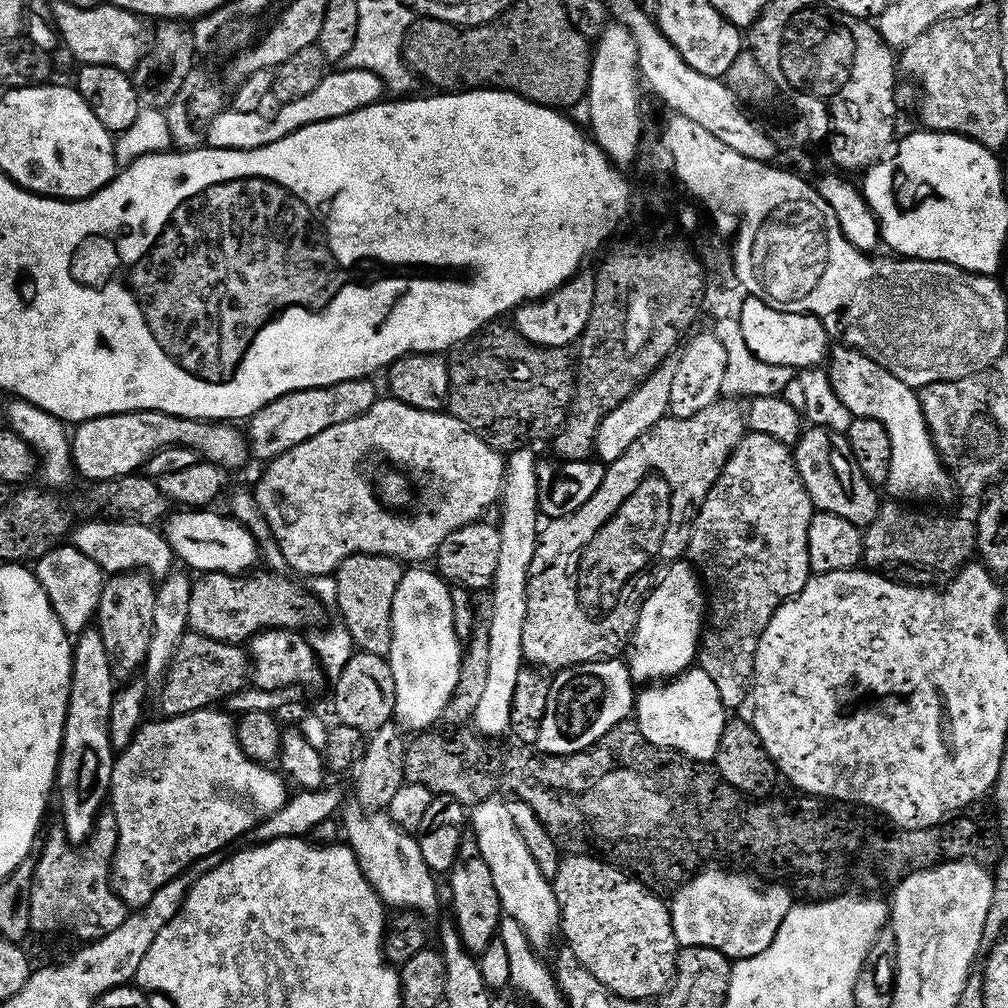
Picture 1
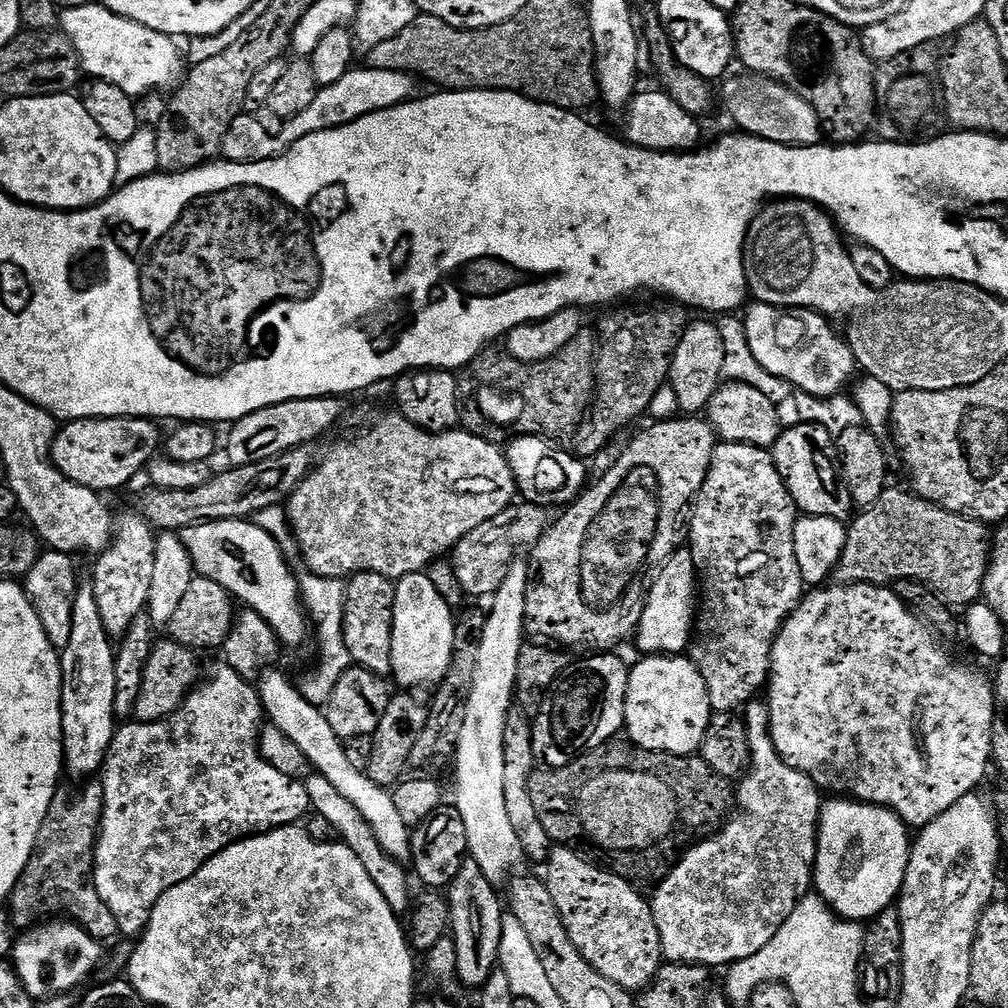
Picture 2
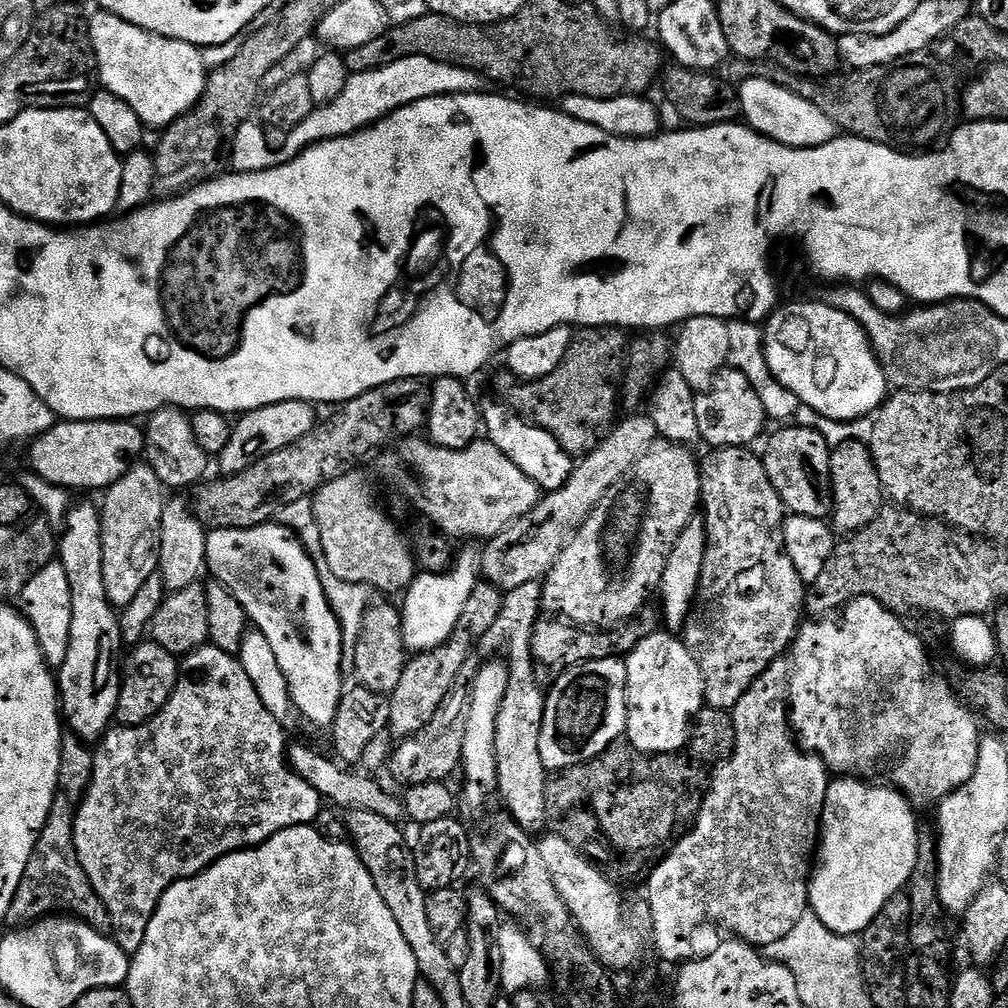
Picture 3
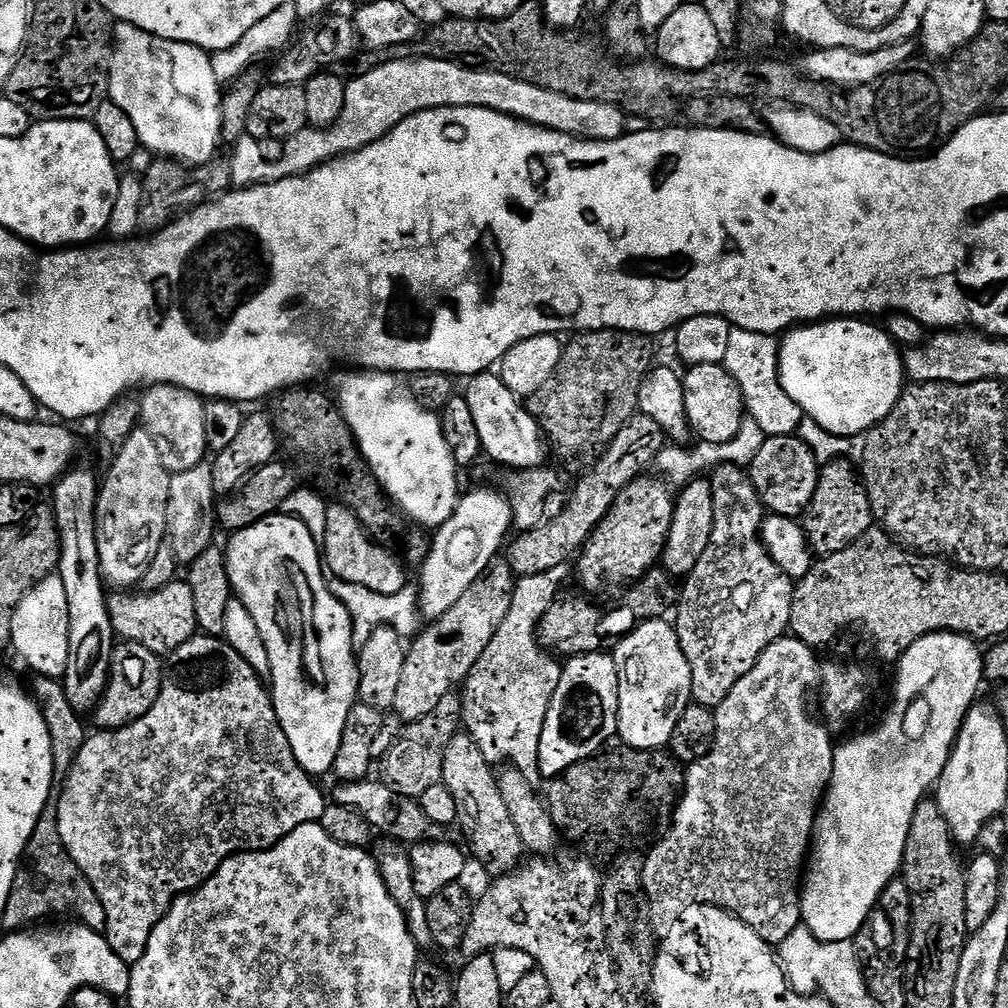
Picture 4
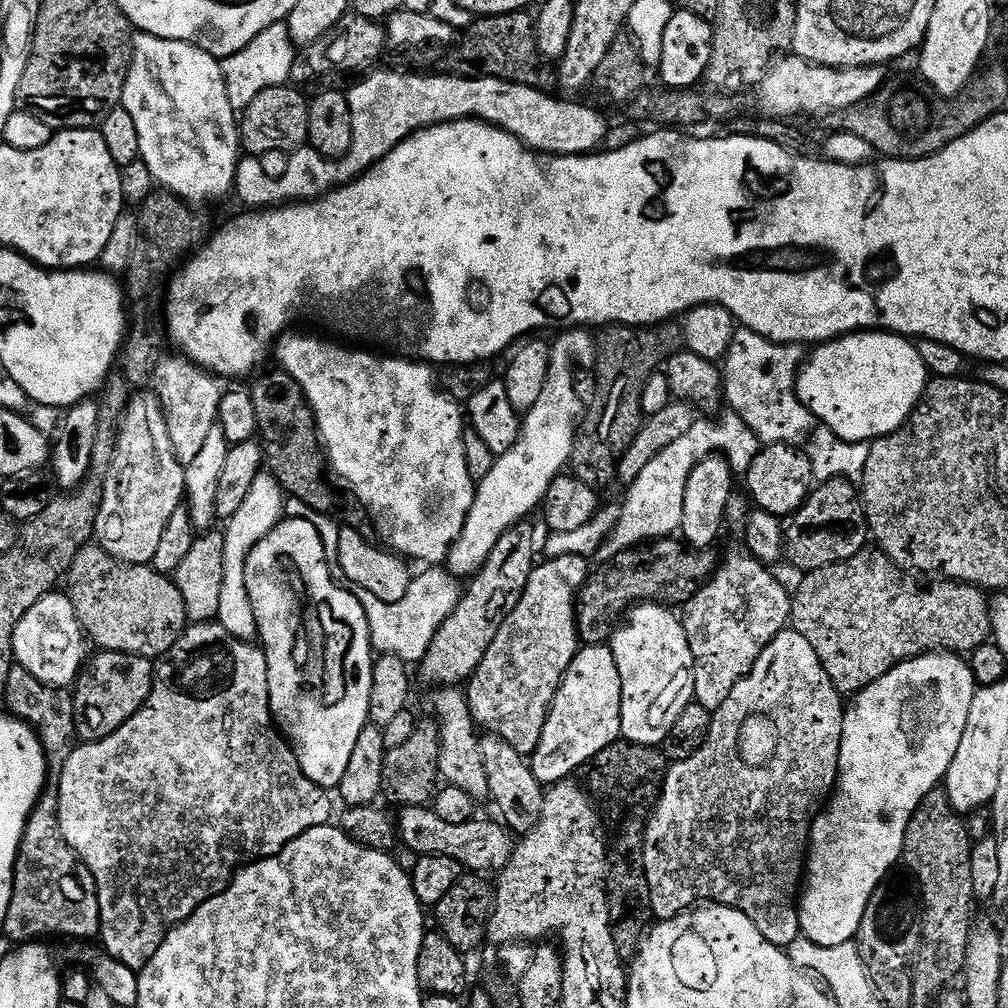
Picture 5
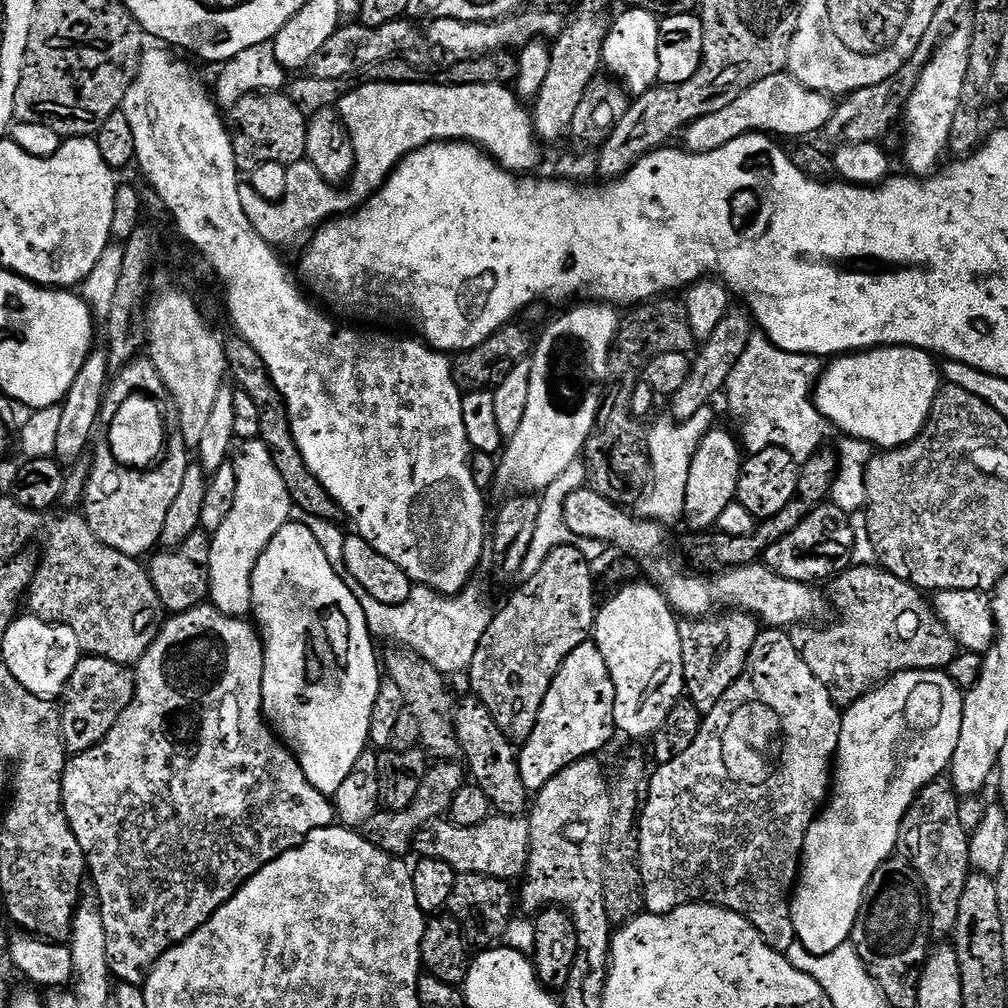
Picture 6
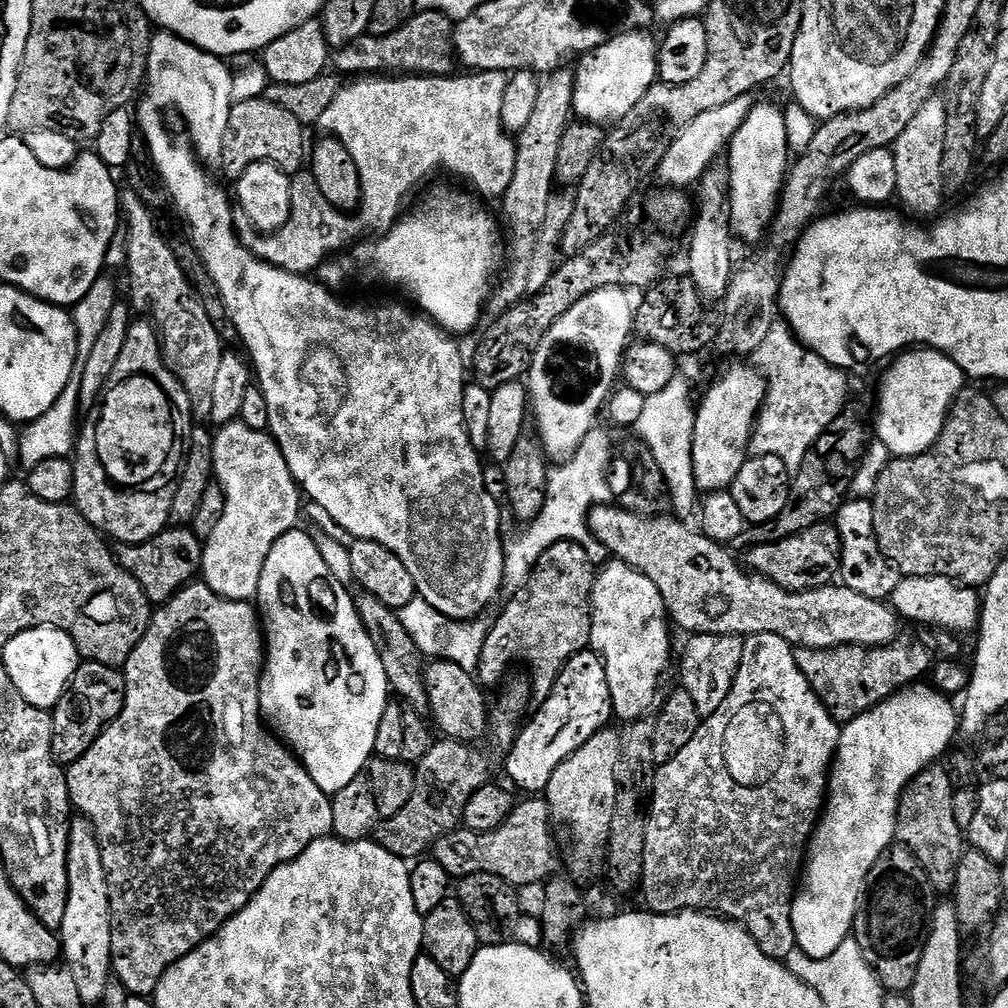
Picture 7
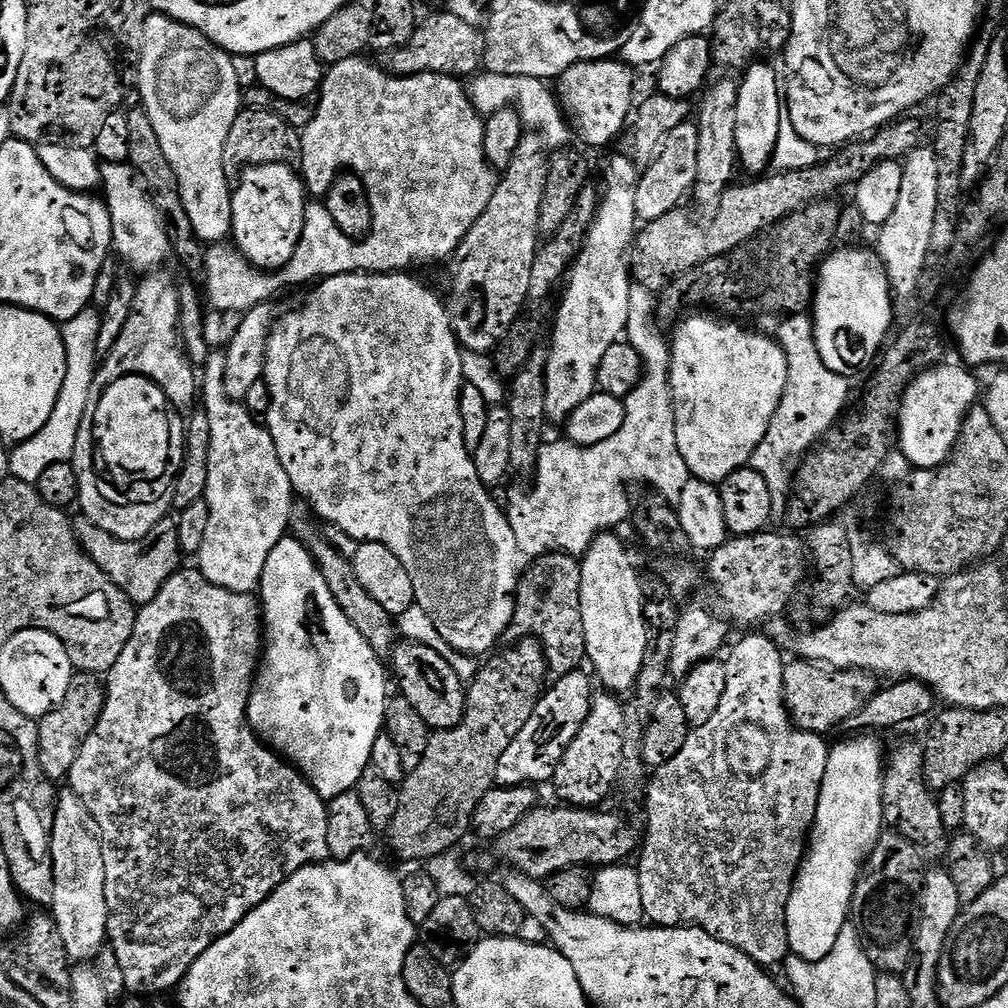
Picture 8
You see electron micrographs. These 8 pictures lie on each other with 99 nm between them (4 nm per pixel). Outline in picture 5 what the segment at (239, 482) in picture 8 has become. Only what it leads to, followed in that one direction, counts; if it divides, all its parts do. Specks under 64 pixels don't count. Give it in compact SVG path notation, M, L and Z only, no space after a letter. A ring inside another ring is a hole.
M267 470L261 471L260 475L254 478L254 482L250 486L250 494L246 494L246 502L242 502L238 514L231 516L222 528L226 554L224 554L225 564L222 573L222 595L220 595L216 620L226 631L234 634L234 638L239 640L252 642L258 636L254 606L250 602L250 594L246 590L248 555L250 550L254 550L254 546L258 546L258 542L262 542L262 538L266 538L270 534L270 530L274 530L279 526L280 521L285 519L285 499L286 493L280 487L280 483L273 478L272 473Z

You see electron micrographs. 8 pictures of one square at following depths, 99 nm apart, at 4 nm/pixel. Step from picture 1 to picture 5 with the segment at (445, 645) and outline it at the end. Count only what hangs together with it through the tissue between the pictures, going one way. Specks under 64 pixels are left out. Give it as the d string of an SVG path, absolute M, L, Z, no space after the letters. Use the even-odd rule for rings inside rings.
M570 328L559 333L556 341L551 341L548 353L550 364L546 370L546 380L542 382L542 394L538 402L534 402L532 409L523 417L520 425L520 436L510 450L499 453L494 462L494 470L486 474L476 484L476 497L470 506L470 514L462 526L462 532L452 544L448 552L446 568L457 578L471 578L480 571L480 567L490 558L490 550L498 546L498 538L521 523L532 511L539 509L544 503L544 496L556 477L569 467L572 459L574 441L578 436L576 423L580 420L580 396L576 393L576 371L579 368L591 369L596 363L596 340L591 331L583 328Z

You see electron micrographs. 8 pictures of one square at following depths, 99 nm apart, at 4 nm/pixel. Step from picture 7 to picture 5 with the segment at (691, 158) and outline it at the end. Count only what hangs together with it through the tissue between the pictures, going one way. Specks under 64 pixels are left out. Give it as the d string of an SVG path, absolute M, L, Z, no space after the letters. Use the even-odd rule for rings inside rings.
M795 54L785 55L784 59L777 60L775 66L768 71L766 78L758 86L760 92L760 108L763 115L768 118L796 118L805 112L808 116L816 116L819 112L831 114L840 112L843 108L849 108L855 104L861 104L868 100L889 79L889 69L884 66L873 66L870 68L824 68L821 64L811 64Z

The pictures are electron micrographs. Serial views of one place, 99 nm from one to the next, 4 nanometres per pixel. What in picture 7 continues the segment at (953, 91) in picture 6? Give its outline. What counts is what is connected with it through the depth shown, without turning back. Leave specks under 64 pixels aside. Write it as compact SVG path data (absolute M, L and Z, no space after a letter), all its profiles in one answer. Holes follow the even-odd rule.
M933 98L922 106L922 110L918 110L910 126L902 130L901 136L890 149L894 170L898 170L895 199L900 200L899 207L905 213L913 212L916 216L932 218L941 211L940 203L946 200L942 178L942 142L946 142L946 106L943 99Z

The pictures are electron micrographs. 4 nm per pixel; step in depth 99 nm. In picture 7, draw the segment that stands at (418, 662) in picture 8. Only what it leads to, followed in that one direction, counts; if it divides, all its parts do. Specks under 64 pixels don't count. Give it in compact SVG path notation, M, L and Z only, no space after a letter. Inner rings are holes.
M433 659L424 669L424 685L428 691L428 712L430 720L449 740L480 742L489 731L489 701L484 701L485 689L473 673L462 670L452 661Z

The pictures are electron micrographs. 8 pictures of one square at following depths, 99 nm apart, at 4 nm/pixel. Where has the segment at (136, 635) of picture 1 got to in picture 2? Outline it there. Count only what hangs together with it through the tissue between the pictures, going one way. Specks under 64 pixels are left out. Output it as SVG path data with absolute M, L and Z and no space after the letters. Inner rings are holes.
M139 511L128 512L117 519L114 524L114 539L108 549L95 557L96 565L92 568L92 593L94 602L98 602L98 614L102 614L102 626L106 626L109 636L121 638L130 630L134 618L145 615L150 598L150 585L154 575L154 550L156 549L157 533L151 524L144 519Z

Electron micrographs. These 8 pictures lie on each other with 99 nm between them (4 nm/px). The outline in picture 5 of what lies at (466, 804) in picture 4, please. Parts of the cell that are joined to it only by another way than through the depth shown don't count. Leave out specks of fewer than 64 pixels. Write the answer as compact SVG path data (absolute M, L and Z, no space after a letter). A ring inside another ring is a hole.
M436 686L428 696L428 708L432 711L431 719L440 729L440 775L448 784L466 790L474 798L488 796L486 768L482 766L480 753L481 737L476 736L478 725L470 714L468 697L459 687Z

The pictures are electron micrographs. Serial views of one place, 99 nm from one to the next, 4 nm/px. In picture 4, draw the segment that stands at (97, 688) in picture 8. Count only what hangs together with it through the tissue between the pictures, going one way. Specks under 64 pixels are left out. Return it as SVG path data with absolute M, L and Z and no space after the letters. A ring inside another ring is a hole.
M117 643L112 651L112 669L108 675L108 685L90 716L96 723L95 727L100 730L125 728L127 724L133 724L135 720L145 716L150 706L158 702L165 675L165 661L158 654L154 654L154 650L146 650L146 646L141 644Z

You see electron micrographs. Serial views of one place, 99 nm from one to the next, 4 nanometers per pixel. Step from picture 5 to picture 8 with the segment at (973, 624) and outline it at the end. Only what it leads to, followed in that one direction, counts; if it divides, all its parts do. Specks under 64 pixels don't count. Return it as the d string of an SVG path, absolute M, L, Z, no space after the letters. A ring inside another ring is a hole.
M799 658L789 659L784 666L784 703L791 723L801 732L829 734L839 724L847 725L848 719L858 714L877 691L877 677L866 672L833 670Z

